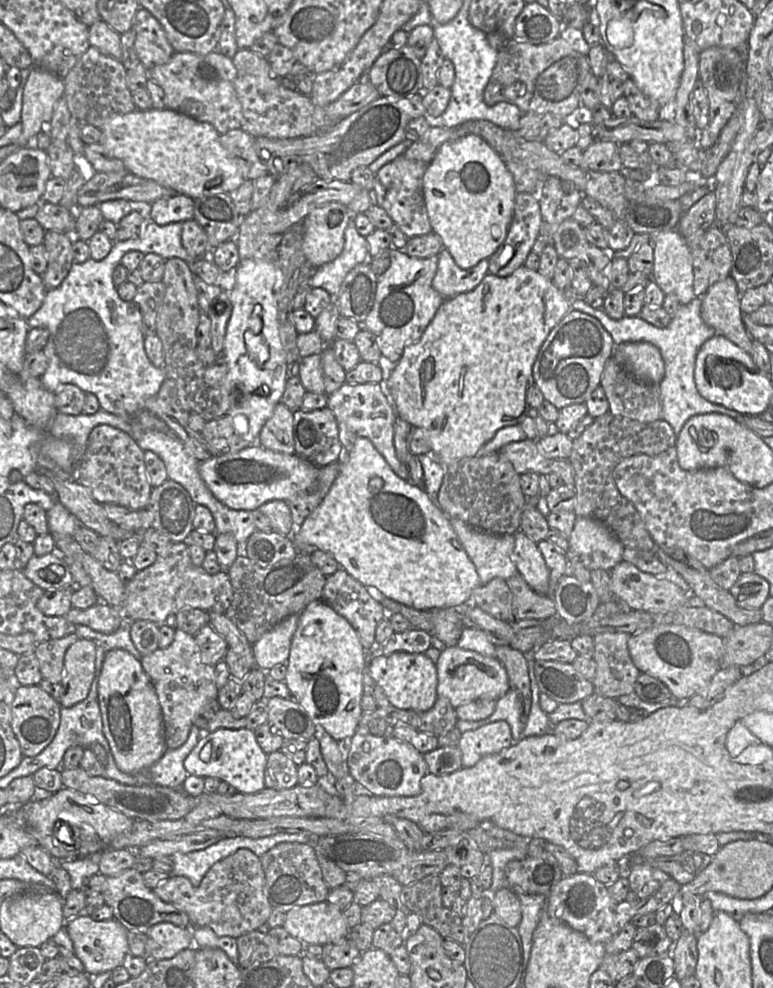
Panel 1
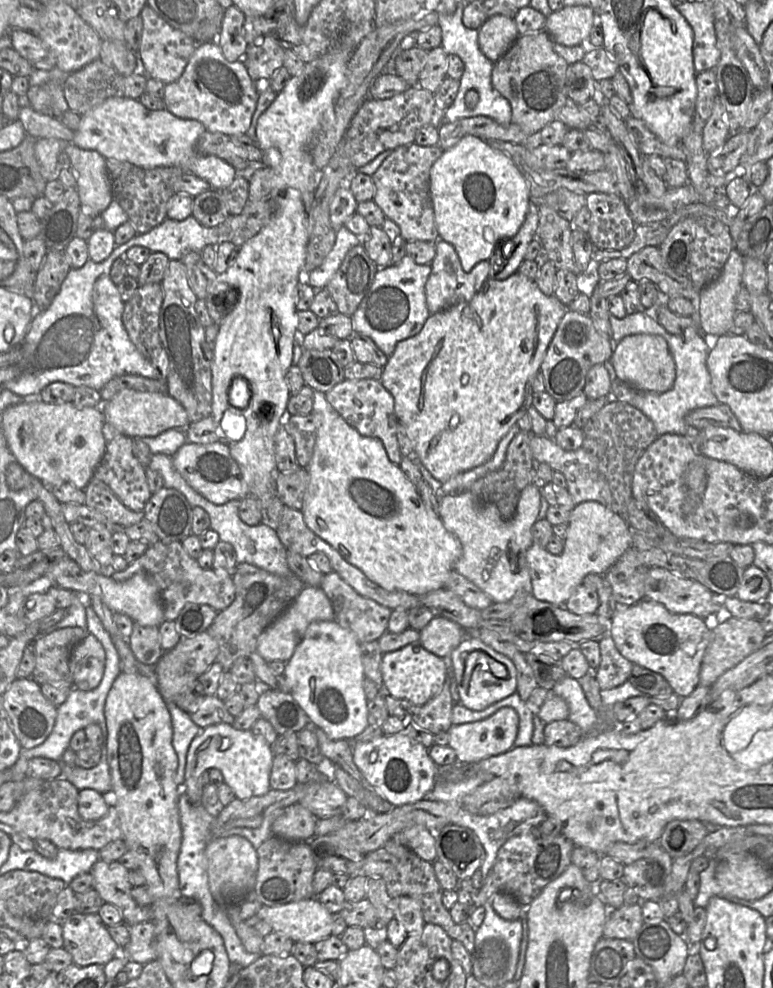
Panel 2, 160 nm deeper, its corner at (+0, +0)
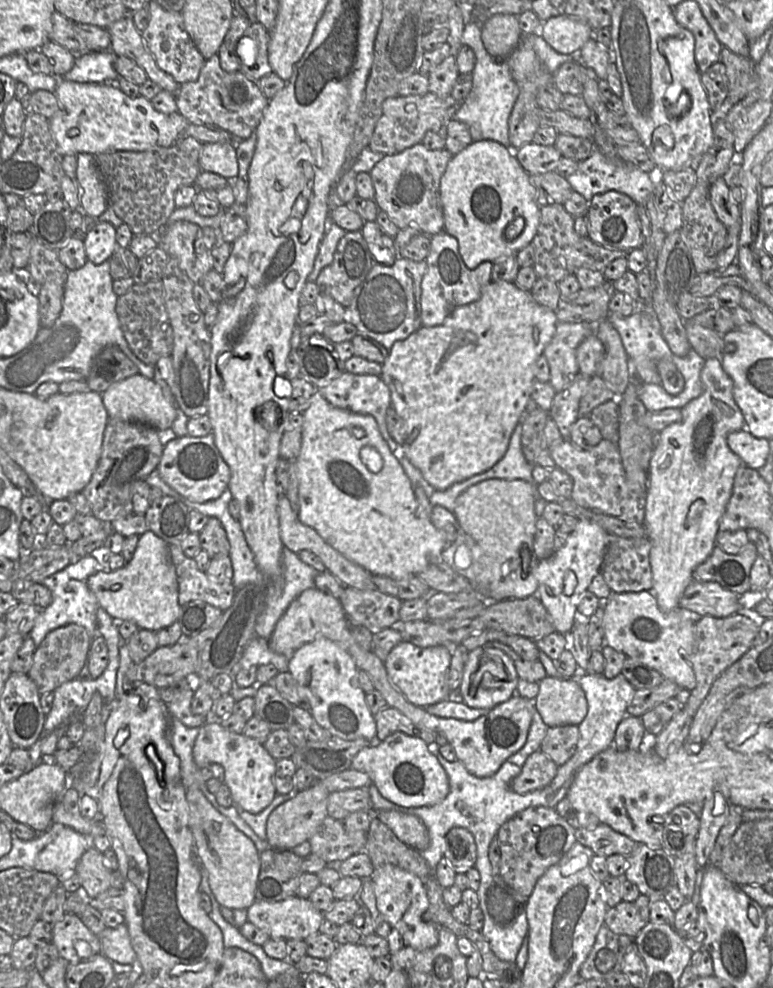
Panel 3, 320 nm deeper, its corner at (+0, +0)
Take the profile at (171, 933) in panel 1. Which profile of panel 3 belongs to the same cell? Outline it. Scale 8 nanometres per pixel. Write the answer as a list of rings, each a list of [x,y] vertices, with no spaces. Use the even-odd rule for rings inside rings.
[[[125,923],[114,928],[105,928],[98,934],[98,938],[101,953],[111,962],[136,965],[137,955],[132,947],[128,928]]]

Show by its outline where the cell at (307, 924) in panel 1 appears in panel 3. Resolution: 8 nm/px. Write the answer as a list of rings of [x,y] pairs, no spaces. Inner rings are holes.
[[[291,896],[278,902],[255,900],[247,909],[247,919],[265,931],[270,939],[304,940],[319,931],[324,916],[323,912],[318,910],[309,899]]]

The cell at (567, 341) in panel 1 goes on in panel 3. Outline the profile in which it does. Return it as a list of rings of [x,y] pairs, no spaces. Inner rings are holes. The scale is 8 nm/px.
[[[588,322],[557,323],[555,334],[543,351],[550,368],[549,383],[556,393],[567,389],[578,377],[576,349],[591,334],[594,324]]]

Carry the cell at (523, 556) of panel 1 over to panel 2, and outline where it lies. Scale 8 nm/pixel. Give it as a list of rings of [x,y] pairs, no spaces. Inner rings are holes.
[[[598,502],[580,503],[571,510],[564,549],[560,555],[553,555],[537,544],[532,544],[526,551],[532,595],[537,600],[564,606],[587,574],[603,575],[630,547],[632,529],[625,519]]]

